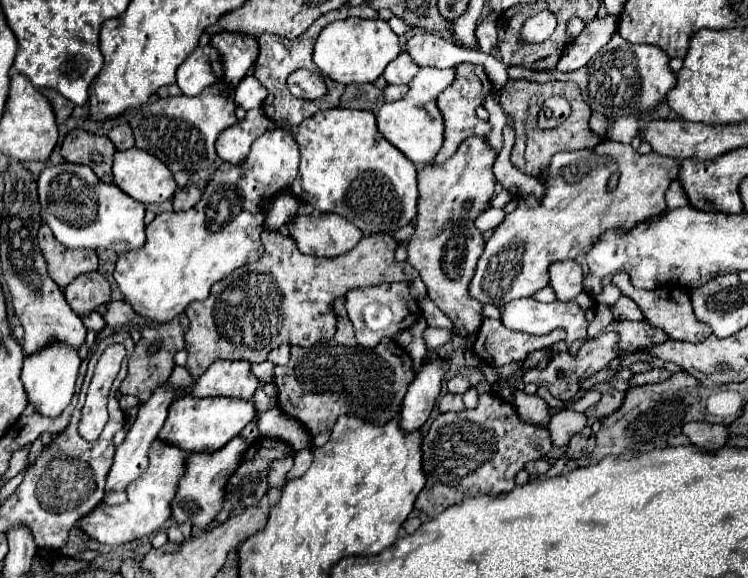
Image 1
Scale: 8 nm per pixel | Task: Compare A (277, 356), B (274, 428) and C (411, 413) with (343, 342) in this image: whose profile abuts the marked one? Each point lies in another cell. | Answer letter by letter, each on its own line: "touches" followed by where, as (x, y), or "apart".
A: touches (289, 358)
B: touches (293, 417)
C: touches (404, 395)

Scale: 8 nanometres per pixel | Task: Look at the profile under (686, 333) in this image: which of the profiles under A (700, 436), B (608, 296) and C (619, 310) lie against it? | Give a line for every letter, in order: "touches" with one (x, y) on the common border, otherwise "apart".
A: apart
B: touches (617, 287)
C: touches (636, 304)

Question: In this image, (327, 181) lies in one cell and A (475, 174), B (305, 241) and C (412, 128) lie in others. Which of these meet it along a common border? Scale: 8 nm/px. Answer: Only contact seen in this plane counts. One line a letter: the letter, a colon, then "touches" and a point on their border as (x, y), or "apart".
A: touches (418, 193)
B: touches (345, 219)
C: touches (393, 144)

